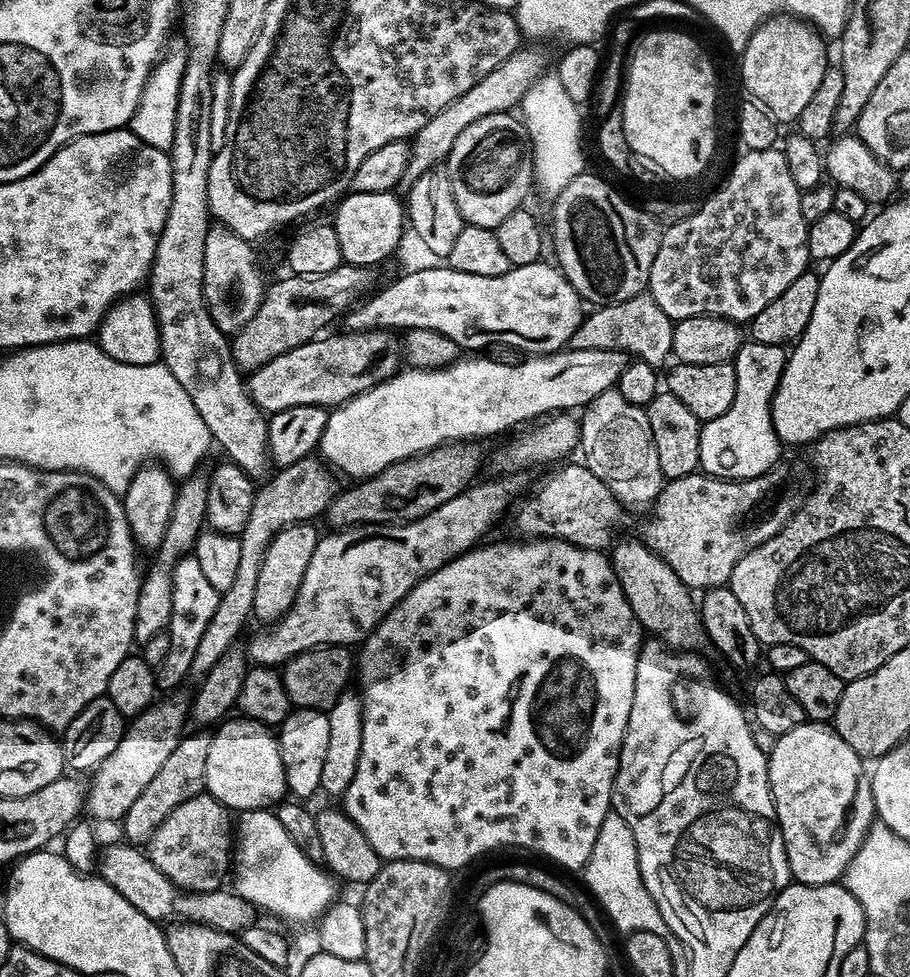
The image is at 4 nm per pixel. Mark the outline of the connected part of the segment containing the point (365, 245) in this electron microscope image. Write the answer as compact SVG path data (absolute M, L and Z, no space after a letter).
M353 192L347 193L338 203L334 218L332 218L332 225L336 235L338 235L339 250L342 251L343 263L350 265L362 265L364 267L375 267L376 263L386 259L398 246L402 238L402 230L406 228L406 210L403 201L395 197L396 194L392 192Z

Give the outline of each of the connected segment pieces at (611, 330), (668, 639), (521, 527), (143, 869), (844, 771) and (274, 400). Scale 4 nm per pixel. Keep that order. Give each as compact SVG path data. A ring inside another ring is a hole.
M641 294L634 298L626 298L626 302L606 304L589 311L580 321L570 344L578 350L609 348L626 352L656 366L659 365L660 356L669 355L673 327L674 321L666 314L662 314L662 306L658 306L658 302L654 302L652 296Z
M617 539L610 548L612 569L638 618L641 629L657 639L663 640L673 650L696 650L705 641L704 624L701 622L697 601L693 600L693 589L687 588L678 574L656 552L648 549L643 539Z
M572 462L553 467L556 469L549 476L542 477L536 489L532 493L529 491L515 505L516 528L520 531L517 533L524 538L568 540L583 548L607 549L617 535L622 505L610 486L606 486L602 478L594 478L586 465L582 462L568 463Z
M131 843L112 844L98 856L98 874L108 884L114 886L132 906L142 910L146 918L157 922L180 921L190 924L205 924L214 930L243 933L251 924L257 923L258 912L246 898L237 896L235 891L186 892L162 872L139 847Z
M805 722L794 726L794 730L783 732L775 737L776 744L767 753L768 757L768 781L772 787L772 800L776 803L776 821L780 824L780 833L786 846L786 858L788 859L788 871L791 879L797 884L835 884L847 872L852 859L858 854L868 832L871 830L874 821L877 819L876 807L872 804L872 781L864 778L860 780L860 764L862 758L855 752L847 742L836 733L835 727L828 722Z
M344 330L341 333L341 336L321 335L317 339L266 362L266 366L254 369L246 380L249 398L265 414L290 410L290 406L322 406L331 410L401 371L402 344L397 337L396 340L392 337L395 335L391 331L350 332Z

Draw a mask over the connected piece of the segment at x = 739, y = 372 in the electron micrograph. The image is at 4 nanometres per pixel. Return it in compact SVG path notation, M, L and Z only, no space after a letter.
M747 339L740 345L738 354L732 363L735 366L736 394L730 410L718 418L705 421L701 425L699 436L699 460L701 471L705 475L716 476L724 480L749 480L760 477L781 461L780 452L784 450L777 431L774 430L771 402L780 385L785 370L787 349L783 345L758 342Z

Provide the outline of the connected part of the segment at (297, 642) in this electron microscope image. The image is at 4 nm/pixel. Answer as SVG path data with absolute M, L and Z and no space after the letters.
M500 474L495 477L497 480L473 483L462 494L450 498L450 502L442 502L438 510L430 510L430 514L405 524L362 524L333 531L333 536L321 535L318 546L314 546L314 558L310 558L310 566L306 566L306 578L302 578L302 586L298 590L298 598L294 598L294 606L281 620L277 620L267 630L260 630L264 632L258 633L249 642L248 648L246 647L249 661L256 666L283 666L299 652L311 648L353 646L352 644L359 645L367 640L380 619L398 601L406 598L406 594L410 594L418 581L446 566L446 562L477 547L487 537L484 535L499 522L500 515L508 507L509 511L525 491L524 480L520 476L523 475Z

